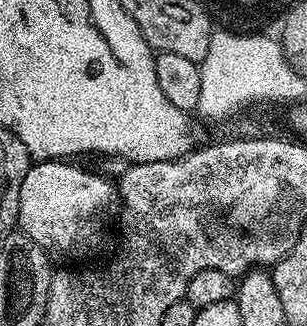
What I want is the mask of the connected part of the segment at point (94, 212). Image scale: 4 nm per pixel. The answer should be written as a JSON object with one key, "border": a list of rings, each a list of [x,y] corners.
{"border":[[[39,161],[21,181],[18,226],[51,257],[85,254],[94,245],[95,234],[102,229],[111,206],[117,203],[117,187],[108,176],[75,163]]]}

